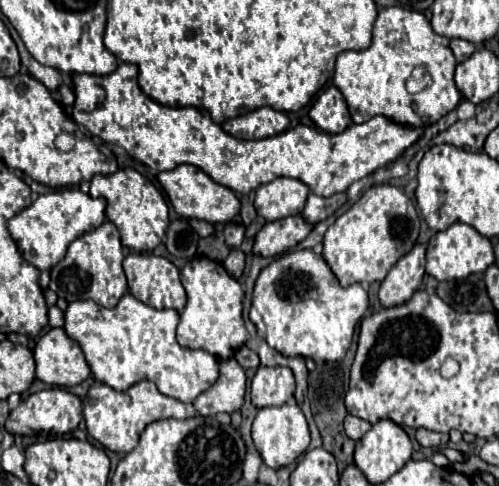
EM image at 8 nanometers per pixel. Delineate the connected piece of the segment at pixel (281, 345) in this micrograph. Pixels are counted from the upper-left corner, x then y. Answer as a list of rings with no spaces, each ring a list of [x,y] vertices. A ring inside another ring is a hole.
[[[312,249],[278,255],[266,265],[254,285],[249,318],[270,347],[286,357],[310,357],[314,361],[344,359],[358,321],[368,311],[368,293],[360,283],[342,287],[324,261]]]

